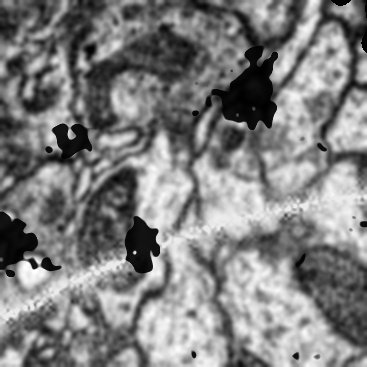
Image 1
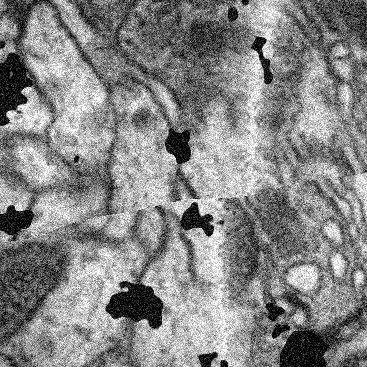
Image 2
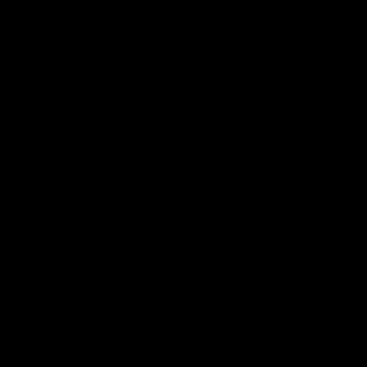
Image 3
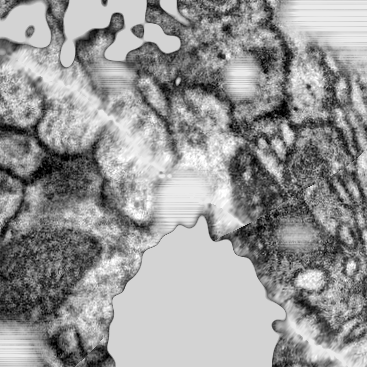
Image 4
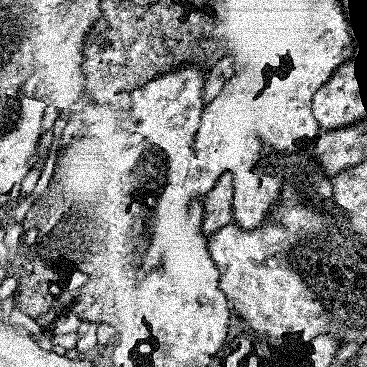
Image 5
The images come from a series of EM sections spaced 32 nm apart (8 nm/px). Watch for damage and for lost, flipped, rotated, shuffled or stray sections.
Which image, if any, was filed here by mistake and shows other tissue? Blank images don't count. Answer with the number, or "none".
none

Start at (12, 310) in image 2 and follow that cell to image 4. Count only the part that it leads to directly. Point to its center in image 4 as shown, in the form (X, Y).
(66, 261)

